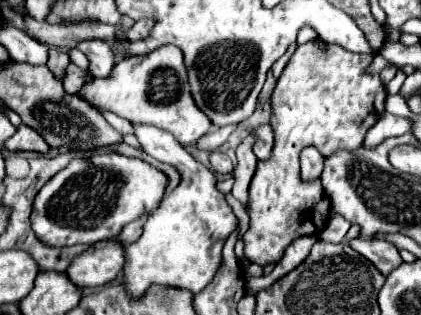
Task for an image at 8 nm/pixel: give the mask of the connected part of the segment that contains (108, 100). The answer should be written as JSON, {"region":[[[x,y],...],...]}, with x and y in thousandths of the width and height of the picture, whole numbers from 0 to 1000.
{"region":[[[418,143],[375,149],[375,162],[323,187],[290,187],[280,206],[271,206],[257,244],[223,244],[219,257],[200,263],[185,302],[219,340],[238,352],[266,352],[309,390],[352,390],[380,403],[409,422],[437,467],[461,460],[466,441],[475,441],[504,397],[451,302],[432,162]]]}

